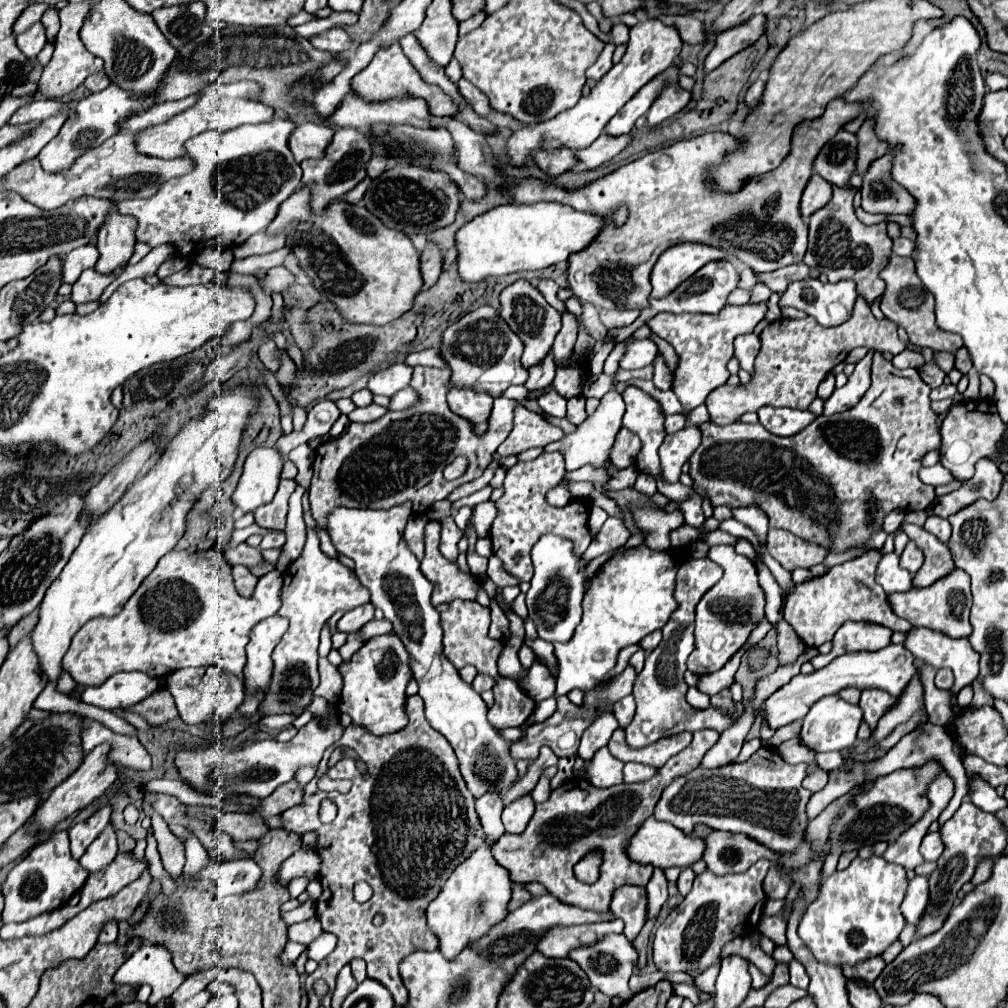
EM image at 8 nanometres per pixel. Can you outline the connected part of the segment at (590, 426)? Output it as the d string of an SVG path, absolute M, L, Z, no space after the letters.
M618 392L604 394L602 400L600 400L600 406L596 408L596 412L592 416L588 416L580 426L575 426L566 418L548 416L546 419L551 424L561 428L565 434L570 434L564 436L558 442L552 442L552 444L545 446L544 452L562 452L566 456L566 470L568 472L578 470L586 464L590 464L592 468L606 468L608 462L610 462L608 452L612 450L612 444L616 440L616 432L622 428L622 416L624 416L624 400Z

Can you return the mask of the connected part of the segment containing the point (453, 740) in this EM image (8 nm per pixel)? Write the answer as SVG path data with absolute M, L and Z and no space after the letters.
M400 504L390 510L352 510L352 508L336 508L332 514L326 518L326 532L336 546L336 550L342 556L348 556L356 564L356 576L364 588L370 590L372 594L372 604L384 612L384 618L388 618L394 624L394 632L400 634L400 640L404 642L408 654L412 656L412 672L420 688L420 696L426 704L426 718L434 730L438 730L454 748L454 754L460 764L462 778L472 792L474 798L480 798L484 792L502 792L512 782L518 778L516 762L510 756L510 742L488 722L486 712L488 706L472 690L470 684L466 684L460 676L458 670L444 658L442 654L442 628L440 628L440 614L432 606L430 596L432 596L432 584L422 576L420 572L420 562L416 556L408 550L406 542L402 540L406 522L412 514L412 506Z

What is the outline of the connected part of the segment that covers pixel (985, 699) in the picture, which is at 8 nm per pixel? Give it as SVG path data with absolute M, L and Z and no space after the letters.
M980 678L974 680L972 690L974 690L974 700L972 700L972 706L974 706L974 708L980 708L980 706L984 706L984 704L992 704L992 702L994 702L994 698L982 688Z

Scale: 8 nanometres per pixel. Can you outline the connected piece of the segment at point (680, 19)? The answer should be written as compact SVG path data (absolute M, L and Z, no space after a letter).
M660 14L656 16L660 22L666 26L672 26L680 32L682 42L686 44L704 44L704 30L702 30L702 20L698 20L692 14Z

